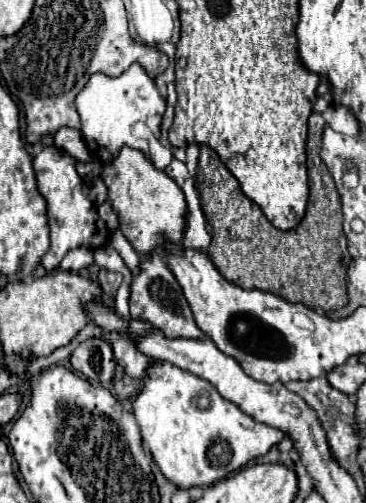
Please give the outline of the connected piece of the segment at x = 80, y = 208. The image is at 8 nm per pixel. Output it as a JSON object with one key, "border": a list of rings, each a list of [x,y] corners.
{"border":[[[43,147],[43,151],[33,159],[33,169],[37,177],[37,187],[43,199],[47,201],[47,219],[49,219],[49,233],[51,233],[51,247],[43,255],[41,265],[47,271],[55,271],[63,259],[63,255],[75,247],[91,247],[97,249],[101,247],[109,231],[101,217],[97,215],[97,209],[93,201],[89,199],[89,187],[83,183],[83,179],[75,171],[77,161],[67,155],[63,149],[57,147]]]}

